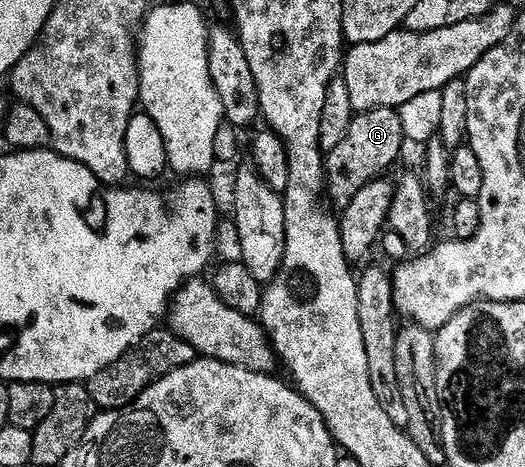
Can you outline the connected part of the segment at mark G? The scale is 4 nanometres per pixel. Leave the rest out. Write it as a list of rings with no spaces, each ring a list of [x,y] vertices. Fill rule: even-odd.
[[[383,107],[355,114],[345,140],[325,156],[327,198],[332,199],[337,208],[347,207],[360,189],[387,172],[385,170],[399,157],[403,145],[406,145],[406,138],[395,108]]]

